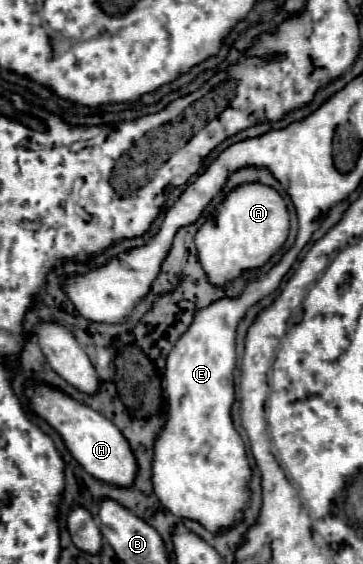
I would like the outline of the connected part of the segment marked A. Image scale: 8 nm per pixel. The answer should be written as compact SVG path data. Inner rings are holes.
M244 183L232 189L216 207L212 219L206 219L196 231L194 243L200 263L214 285L236 279L244 269L264 265L286 241L290 217L282 195L262 183Z

